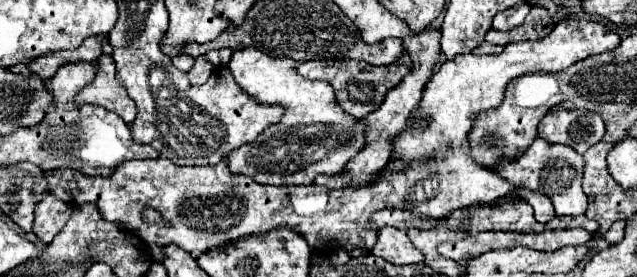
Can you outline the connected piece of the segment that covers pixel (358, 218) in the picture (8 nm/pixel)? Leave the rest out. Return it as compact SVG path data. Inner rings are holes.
M567 18L561 20L549 36L543 40L523 40L515 44L507 44L505 50L497 56L475 56L475 54L461 54L455 56L453 60L443 62L439 72L433 74L433 78L427 82L423 90L423 98L419 106L409 114L405 128L391 138L391 160L383 170L379 170L369 186L361 188L341 188L341 190L321 190L321 186L311 184L308 186L265 186L249 176L241 174L231 174L227 162L215 164L215 166L177 166L169 158L157 158L157 160L129 160L123 162L119 168L109 178L103 176L83 176L81 172L73 170L53 170L45 172L49 180L49 190L63 202L73 202L73 204L83 204L91 202L99 208L101 216L107 222L125 222L131 226L137 236L141 236L147 244L157 244L157 246L167 246L175 244L183 248L185 252L193 254L195 258L203 252L207 252L213 246L233 242L243 236L251 234L267 234L275 228L291 228L293 232L301 234L307 244L313 250L337 250L337 248L351 248L359 246L359 256L369 254L375 240L377 232L369 228L369 216L375 210L383 208L399 208L399 210L409 210L419 216L431 216L431 218L445 218L449 212L473 204L489 204L499 196L505 196L511 192L511 184L507 184L503 178L495 176L493 172L485 170L471 158L471 148L469 148L469 132L475 124L475 118L487 110L487 108L497 108L503 102L505 88L507 84L527 72L561 72L569 68L571 64L591 56L591 54L601 54L607 50L617 48L621 42L619 34L615 34L609 26L593 22L593 20L583 20L583 18ZM145 206L151 206L163 214L163 218L169 224L143 224L141 222L141 210Z

